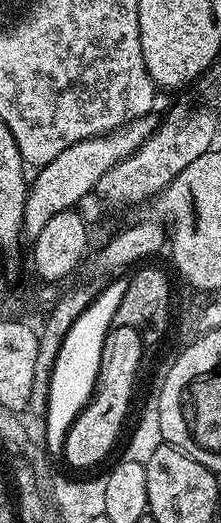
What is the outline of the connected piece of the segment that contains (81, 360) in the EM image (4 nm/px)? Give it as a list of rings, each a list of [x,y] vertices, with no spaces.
[[[115,276],[111,283],[103,291],[92,297],[89,308],[81,312],[81,316],[69,328],[69,336],[65,336],[65,344],[55,361],[53,376],[51,377],[51,391],[47,401],[45,415],[46,429],[45,449],[48,455],[61,456],[67,463],[71,454],[64,454],[67,450],[67,442],[71,442],[71,430],[79,426],[81,412],[91,411],[91,402],[99,398],[99,378],[103,378],[103,365],[101,355],[105,349],[105,336],[109,336],[115,320],[117,304],[121,304],[121,296],[125,296],[127,278]]]

